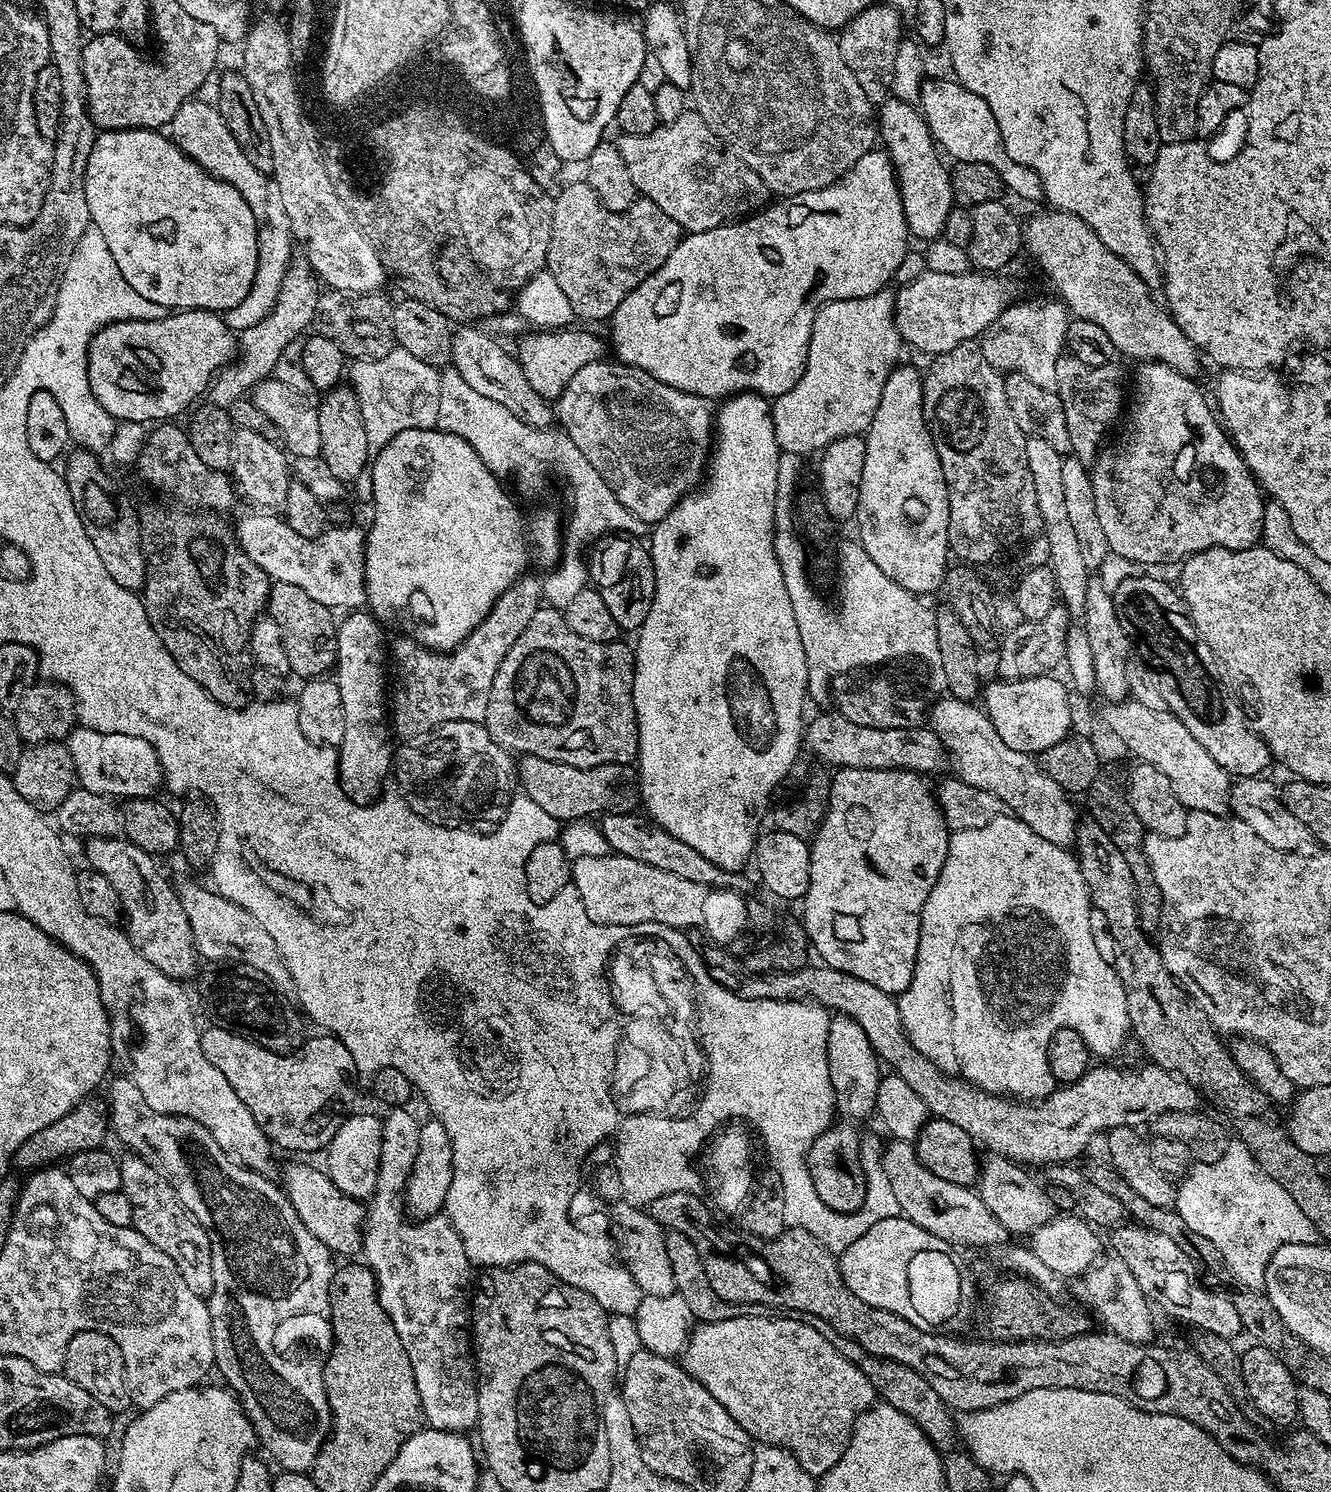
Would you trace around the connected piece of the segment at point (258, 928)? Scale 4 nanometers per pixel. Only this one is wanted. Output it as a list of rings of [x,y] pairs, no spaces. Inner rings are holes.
[[[184,882],[177,887],[182,908],[190,922],[197,955],[210,964],[246,965],[270,978],[280,994],[295,999],[296,987],[283,952],[278,950],[269,930],[262,927],[259,917],[246,912],[213,889],[206,889],[194,882]]]

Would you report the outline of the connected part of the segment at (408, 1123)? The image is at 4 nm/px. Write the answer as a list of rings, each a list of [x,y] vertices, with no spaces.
[[[404,1106],[391,1109],[387,1113],[389,1116],[385,1115],[382,1120],[380,1177],[376,1191],[370,1197],[372,1208],[370,1204],[366,1212],[366,1227],[362,1232],[362,1260],[376,1275],[376,1289],[382,1310],[386,1310],[390,1322],[394,1322],[394,1330],[398,1330],[398,1338],[402,1338],[402,1346],[410,1358],[410,1364],[414,1366],[414,1380],[418,1386],[418,1396],[422,1398],[427,1427],[468,1434],[471,1428],[473,1431],[478,1425],[476,1365],[470,1335],[470,1289],[474,1284],[474,1265],[468,1259],[466,1246],[458,1230],[454,1230],[447,1215],[437,1214],[419,1222],[413,1222],[406,1215],[403,1194],[416,1166],[422,1139],[422,1124],[408,1110]]]

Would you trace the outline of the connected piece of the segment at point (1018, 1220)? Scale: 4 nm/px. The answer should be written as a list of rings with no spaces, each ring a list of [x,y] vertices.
[[[991,1154],[983,1157],[980,1174],[978,1177],[978,1191],[986,1210],[998,1218],[998,1222],[1008,1233],[1025,1232],[1031,1234],[1038,1230],[1052,1217],[1057,1215],[1057,1210],[1050,1202],[1045,1185],[1039,1184],[1031,1176],[1027,1167],[1016,1164],[1013,1160],[1007,1160],[1001,1156]]]

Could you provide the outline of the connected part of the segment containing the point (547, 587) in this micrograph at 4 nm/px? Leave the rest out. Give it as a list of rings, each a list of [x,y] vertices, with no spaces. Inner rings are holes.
[[[453,366],[440,372],[436,427],[441,432],[449,432],[466,441],[494,475],[507,478],[513,472],[528,496],[538,495],[547,486],[548,475],[555,468],[562,479],[568,480],[568,504],[572,507],[572,513],[568,516],[568,525],[565,523],[562,528],[562,555],[549,571],[553,572],[542,580],[542,596],[551,607],[563,610],[570,606],[570,601],[583,588],[589,587],[588,555],[597,540],[609,534],[623,534],[633,538],[649,535],[649,524],[642,522],[638,514],[630,514],[630,510],[618,502],[606,478],[602,478],[602,474],[598,474],[598,470],[586,462],[586,454],[574,446],[567,432],[560,430],[555,436],[552,430],[532,428],[506,406],[502,406],[501,402],[494,402],[478,394]]]

